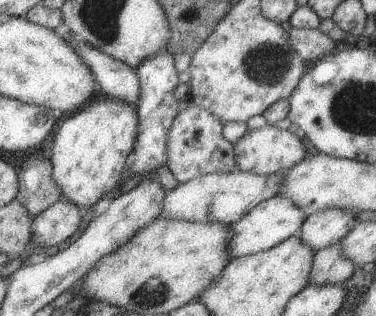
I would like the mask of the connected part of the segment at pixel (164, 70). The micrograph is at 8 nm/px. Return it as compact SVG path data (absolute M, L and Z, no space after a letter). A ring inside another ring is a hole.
M160 52L142 60L136 68L140 80L140 104L138 104L138 132L134 142L134 162L130 166L132 176L150 176L150 172L160 165L166 164L168 156L168 132L172 128L174 118L179 113L179 102L174 98L174 90L179 86L179 73L174 67L174 55Z

